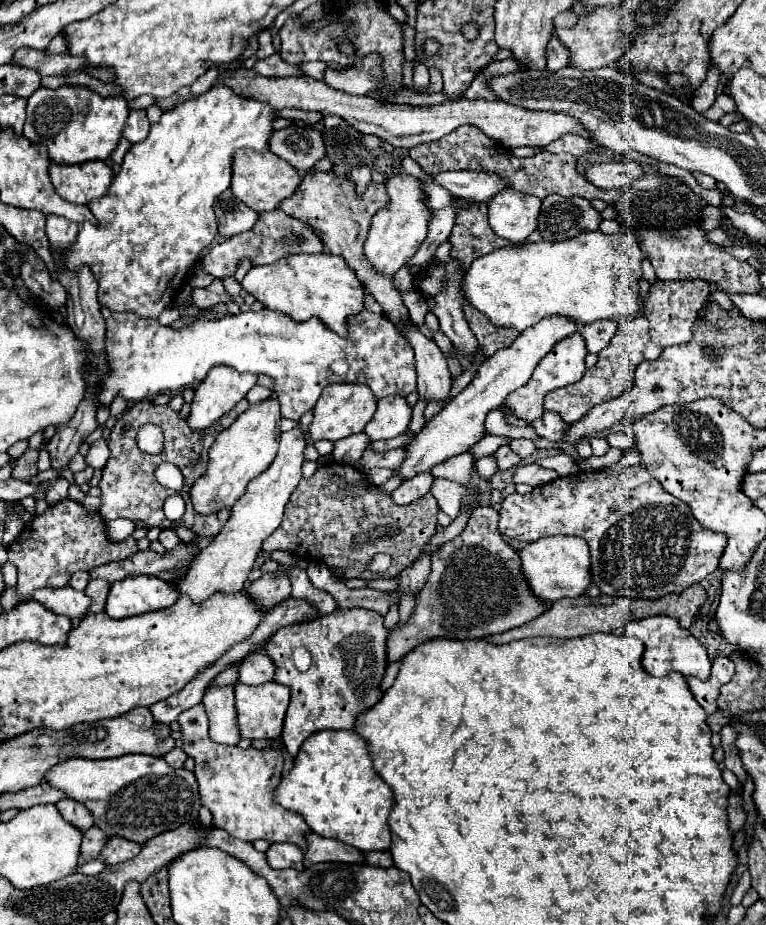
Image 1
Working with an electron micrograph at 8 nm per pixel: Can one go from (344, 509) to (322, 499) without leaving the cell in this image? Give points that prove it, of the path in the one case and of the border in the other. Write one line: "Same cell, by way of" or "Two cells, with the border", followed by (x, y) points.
Same cell, by way of (332, 504)

